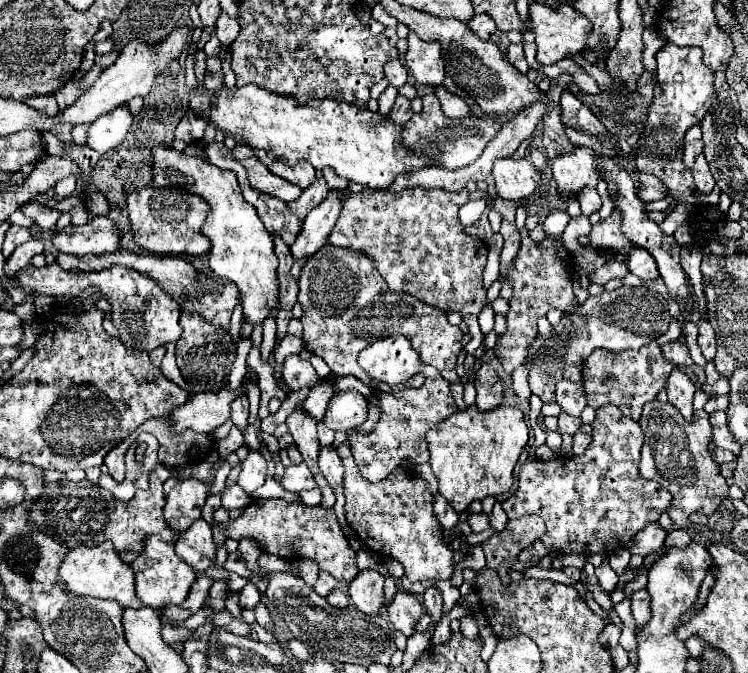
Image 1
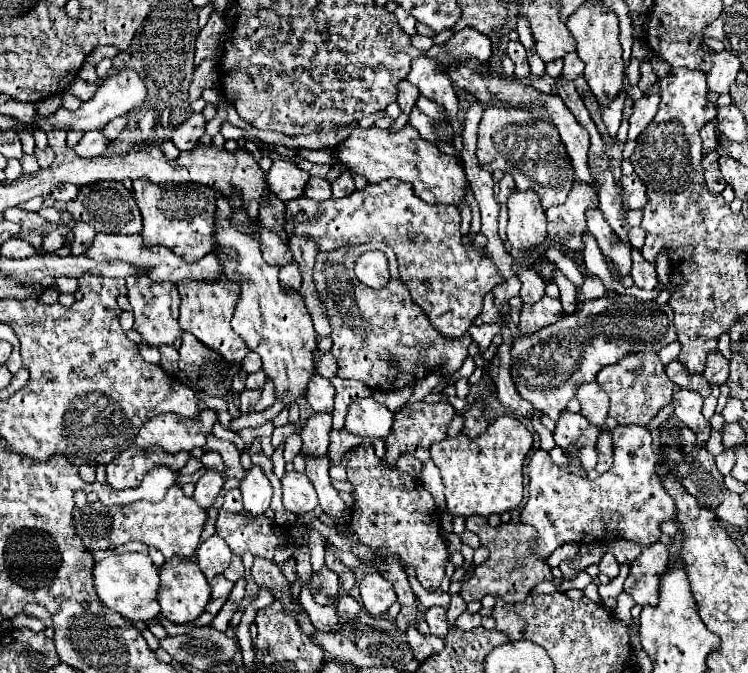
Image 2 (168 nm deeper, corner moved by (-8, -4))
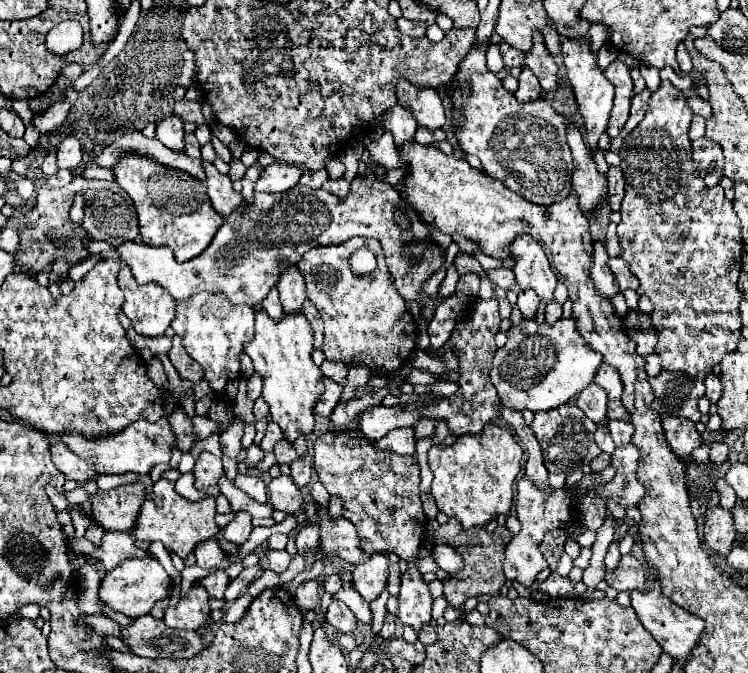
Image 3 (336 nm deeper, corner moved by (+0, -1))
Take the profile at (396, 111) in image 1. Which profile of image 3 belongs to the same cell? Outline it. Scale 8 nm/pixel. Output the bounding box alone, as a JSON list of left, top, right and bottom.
[414,126,446,146]

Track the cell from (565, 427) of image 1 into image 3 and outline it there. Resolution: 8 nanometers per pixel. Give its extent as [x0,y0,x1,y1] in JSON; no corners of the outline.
[530,404,600,472]

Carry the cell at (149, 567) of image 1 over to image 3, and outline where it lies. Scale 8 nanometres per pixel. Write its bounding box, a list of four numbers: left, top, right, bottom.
[164,580,210,630]

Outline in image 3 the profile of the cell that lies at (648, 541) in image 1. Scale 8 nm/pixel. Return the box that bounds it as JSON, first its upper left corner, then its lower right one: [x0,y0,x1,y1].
[606,554,648,592]

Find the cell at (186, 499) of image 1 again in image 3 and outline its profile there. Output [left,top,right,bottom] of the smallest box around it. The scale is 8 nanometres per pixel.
[194,452,224,490]

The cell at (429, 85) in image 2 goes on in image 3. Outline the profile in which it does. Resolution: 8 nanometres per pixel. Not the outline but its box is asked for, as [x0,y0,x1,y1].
[396,78,446,130]

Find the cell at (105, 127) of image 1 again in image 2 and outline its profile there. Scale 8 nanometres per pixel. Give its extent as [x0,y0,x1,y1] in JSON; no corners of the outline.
[74,131,110,157]

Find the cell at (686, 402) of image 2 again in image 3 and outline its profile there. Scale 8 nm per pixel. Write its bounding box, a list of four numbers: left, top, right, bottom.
[662,418,702,458]

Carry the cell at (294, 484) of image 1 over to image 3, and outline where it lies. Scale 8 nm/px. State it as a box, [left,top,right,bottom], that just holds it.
[268,474,306,514]

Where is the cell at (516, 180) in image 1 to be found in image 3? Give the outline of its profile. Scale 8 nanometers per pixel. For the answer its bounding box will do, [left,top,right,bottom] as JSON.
[512,234,558,304]

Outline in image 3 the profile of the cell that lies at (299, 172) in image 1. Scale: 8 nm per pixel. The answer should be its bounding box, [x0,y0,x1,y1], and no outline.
[254,162,302,192]

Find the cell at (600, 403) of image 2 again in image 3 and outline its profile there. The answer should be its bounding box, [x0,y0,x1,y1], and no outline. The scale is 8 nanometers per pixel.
[576,384,606,422]

